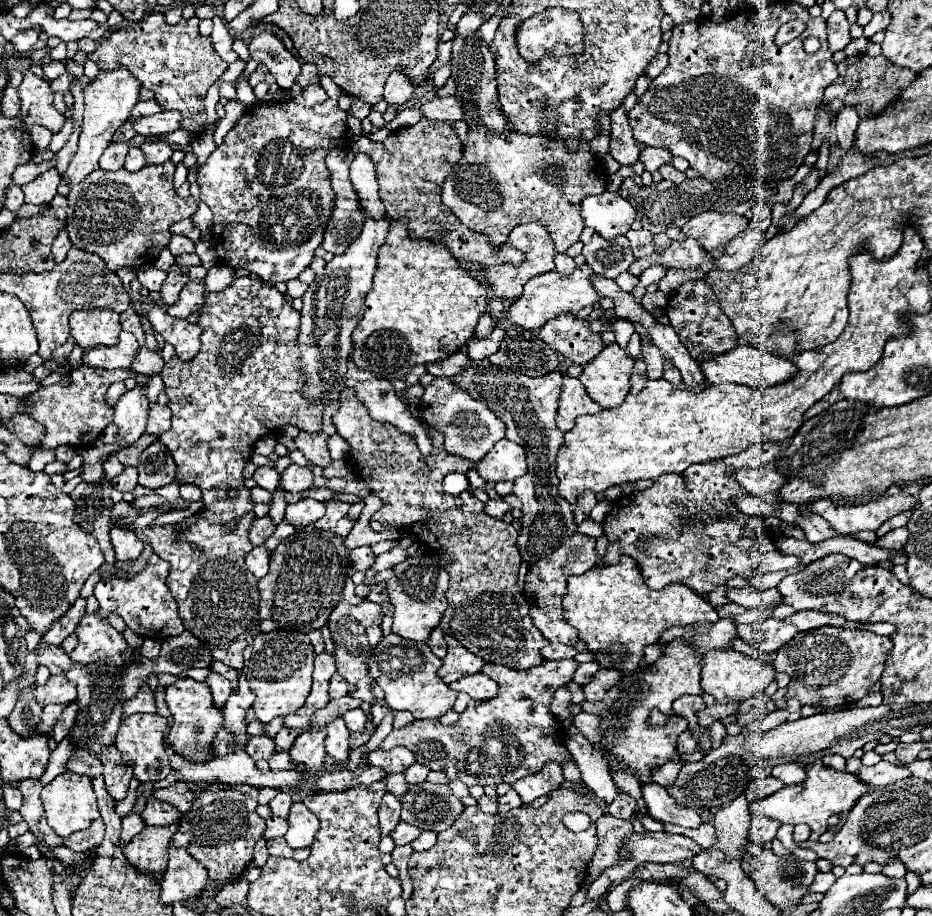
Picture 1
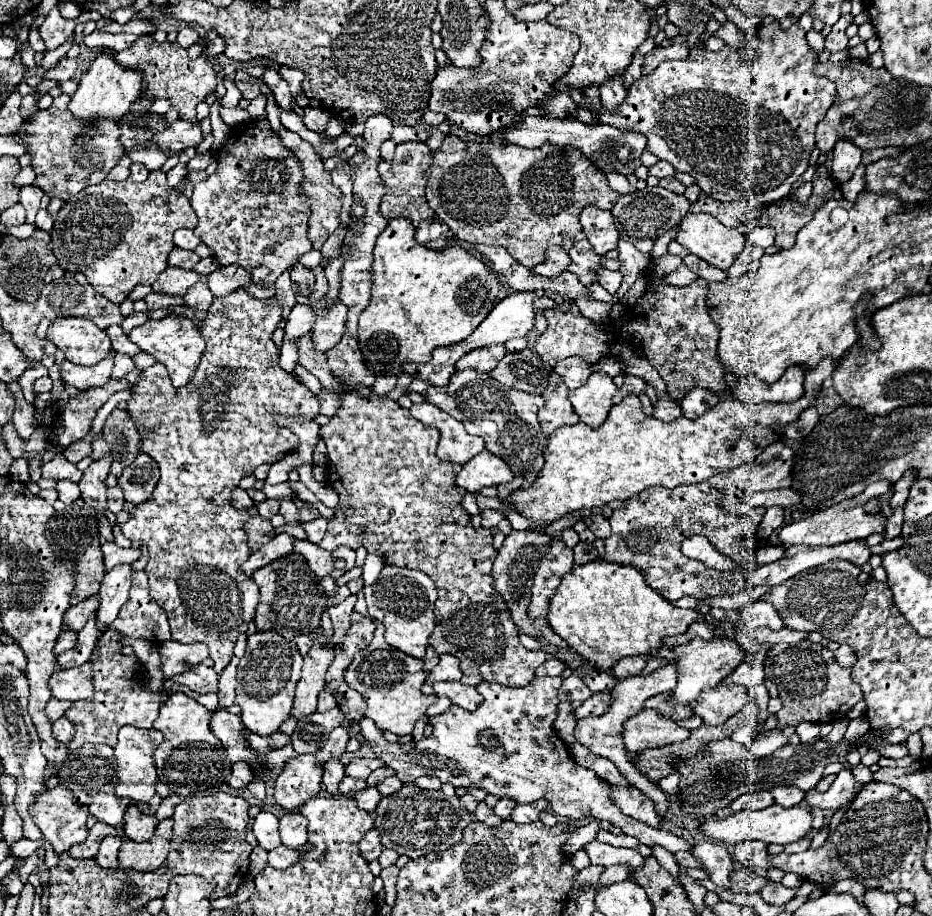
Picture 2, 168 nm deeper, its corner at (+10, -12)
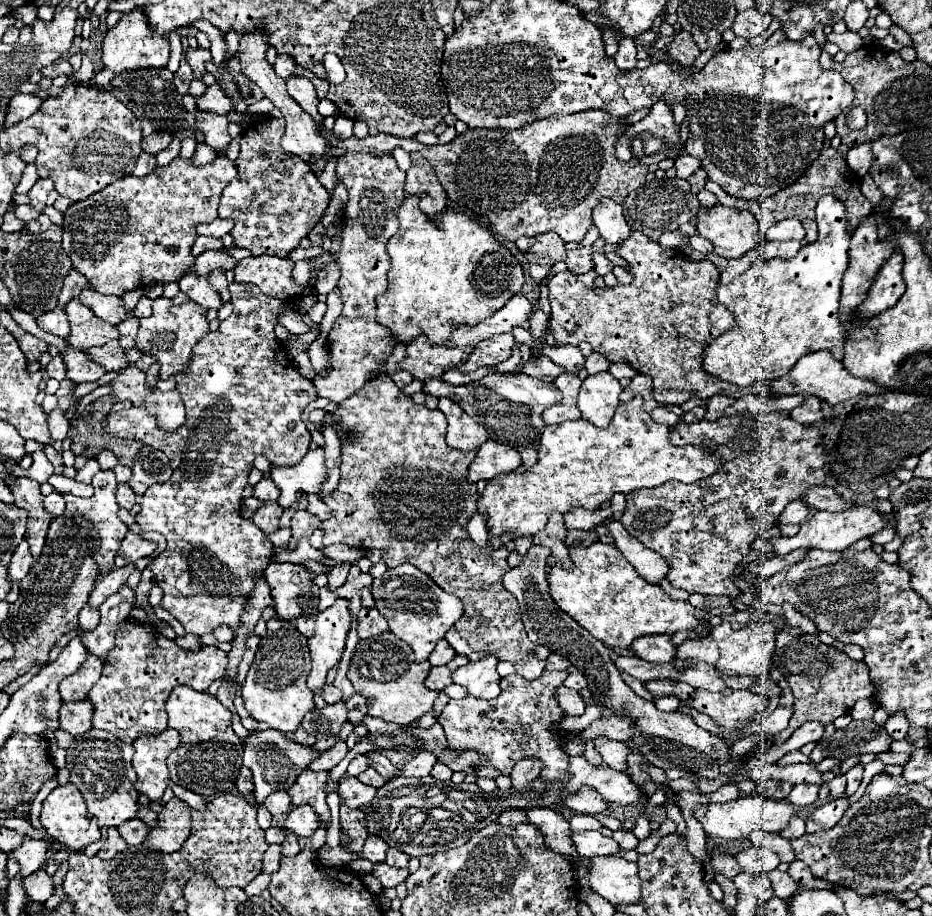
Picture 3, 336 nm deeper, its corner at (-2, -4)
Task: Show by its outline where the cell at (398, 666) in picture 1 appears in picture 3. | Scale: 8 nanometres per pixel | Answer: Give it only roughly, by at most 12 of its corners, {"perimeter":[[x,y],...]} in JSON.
{"perimeter":[[383,632],[359,640],[347,678],[367,714],[407,726],[433,708],[429,662]]}

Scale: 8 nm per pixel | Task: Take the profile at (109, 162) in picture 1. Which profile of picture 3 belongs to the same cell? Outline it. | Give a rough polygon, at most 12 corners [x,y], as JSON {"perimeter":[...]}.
{"perimeter":[[141,152],[133,176],[147,176],[157,168],[155,156]]}

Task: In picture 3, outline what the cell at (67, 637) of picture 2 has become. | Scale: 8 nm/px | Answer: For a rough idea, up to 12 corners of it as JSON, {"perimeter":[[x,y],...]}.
{"perimeter":[[99,610],[79,612],[79,630],[93,630],[99,624]]}

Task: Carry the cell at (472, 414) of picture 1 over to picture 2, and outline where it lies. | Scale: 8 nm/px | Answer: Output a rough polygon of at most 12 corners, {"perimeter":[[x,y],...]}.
{"perimeter":[[429,402],[411,416],[439,430],[437,456],[467,464],[485,450],[459,420]]}

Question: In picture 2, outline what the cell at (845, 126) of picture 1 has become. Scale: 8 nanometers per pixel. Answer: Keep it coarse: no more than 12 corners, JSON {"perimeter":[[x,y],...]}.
{"perimeter":[[837,140],[831,176],[847,182],[861,160],[861,148]]}

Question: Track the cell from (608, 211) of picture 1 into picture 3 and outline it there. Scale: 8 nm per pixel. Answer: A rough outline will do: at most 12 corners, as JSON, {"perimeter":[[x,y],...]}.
{"perimeter":[[603,198],[593,210],[593,222],[609,244],[629,236],[623,206]]}

